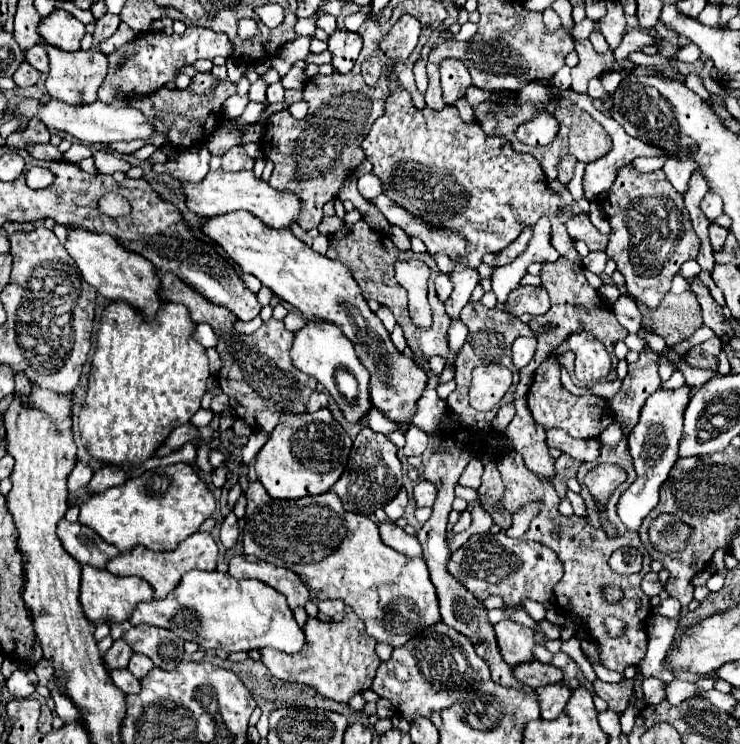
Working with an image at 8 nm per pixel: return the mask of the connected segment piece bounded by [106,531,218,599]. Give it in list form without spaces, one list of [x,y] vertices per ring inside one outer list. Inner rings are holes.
[[[194,533],[190,535],[186,541],[182,541],[178,545],[176,551],[150,551],[146,547],[136,547],[132,553],[120,553],[116,559],[112,559],[112,563],[108,563],[108,571],[118,575],[118,577],[128,577],[128,575],[138,575],[142,579],[146,579],[148,583],[152,583],[154,587],[154,599],[164,599],[164,595],[172,593],[178,585],[184,573],[192,571],[192,569],[202,569],[202,571],[216,571],[216,563],[218,563],[218,545],[212,539],[210,533]]]

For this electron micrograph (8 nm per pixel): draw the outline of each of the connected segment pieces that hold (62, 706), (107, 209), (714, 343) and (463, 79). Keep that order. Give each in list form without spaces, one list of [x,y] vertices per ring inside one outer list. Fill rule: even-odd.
[[[54,679],[50,681],[48,689],[52,691],[52,699],[54,699],[54,703],[56,703],[56,713],[64,719],[64,723],[80,721],[80,717],[78,717],[78,709],[72,705],[72,701],[70,701],[66,695],[60,693],[60,689],[56,687],[56,681],[54,681]]]
[[[106,193],[100,199],[98,207],[100,207],[100,213],[104,211],[104,215],[108,215],[108,217],[124,217],[124,215],[128,215],[132,211],[128,199],[122,197],[120,193]]]
[[[712,337],[696,347],[690,349],[690,353],[684,357],[684,361],[690,367],[698,369],[716,369],[718,366],[718,355],[722,351],[722,341],[718,337]]]
[[[446,59],[440,65],[442,79],[442,99],[446,105],[454,105],[458,97],[466,95],[466,89],[472,85],[470,73],[458,59]]]

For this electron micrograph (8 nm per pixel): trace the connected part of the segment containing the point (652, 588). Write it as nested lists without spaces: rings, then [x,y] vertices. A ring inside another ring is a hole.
[[[652,571],[646,573],[644,579],[642,579],[642,583],[640,583],[640,589],[642,589],[646,595],[650,595],[650,597],[658,595],[658,593],[662,591],[662,585],[660,585],[660,581],[658,581],[658,575],[652,573]]]

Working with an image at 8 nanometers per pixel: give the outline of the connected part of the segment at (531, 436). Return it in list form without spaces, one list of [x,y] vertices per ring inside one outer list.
[[[516,399],[514,403],[516,403],[516,417],[506,427],[506,437],[510,439],[514,449],[524,457],[528,469],[534,471],[540,479],[552,483],[556,477],[554,469],[556,459],[548,451],[546,431],[532,419],[526,399]]]

